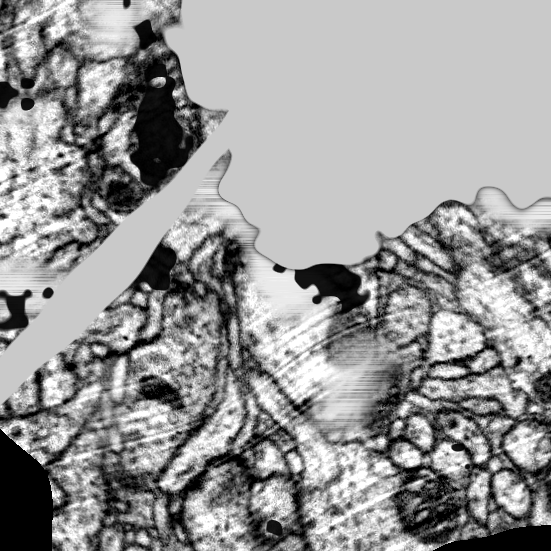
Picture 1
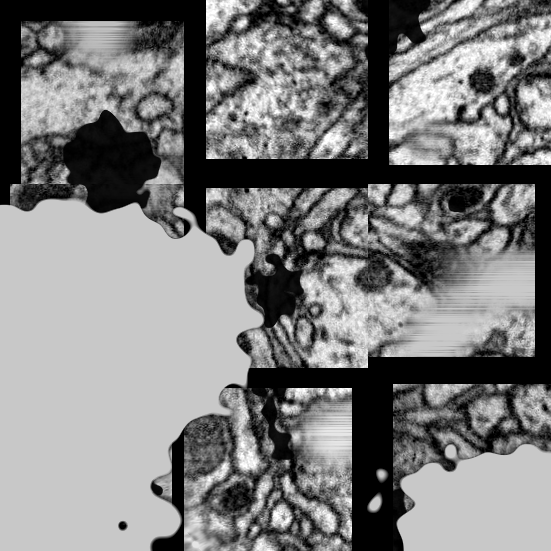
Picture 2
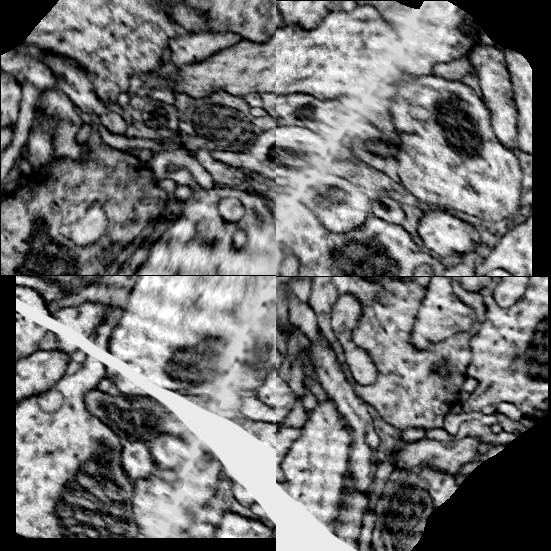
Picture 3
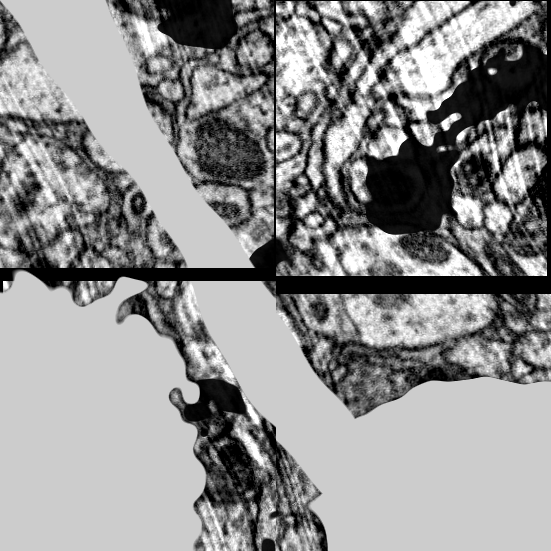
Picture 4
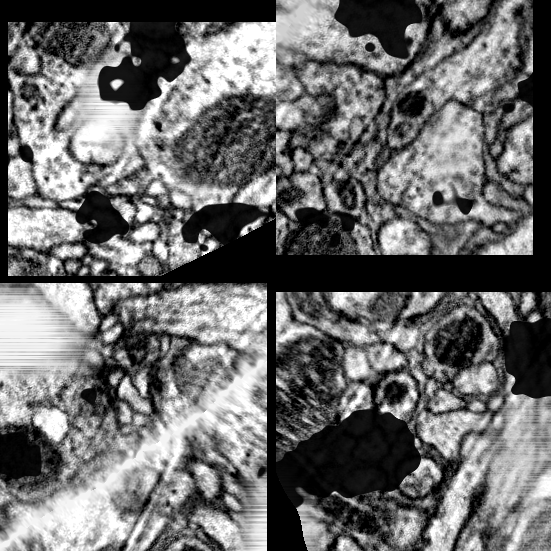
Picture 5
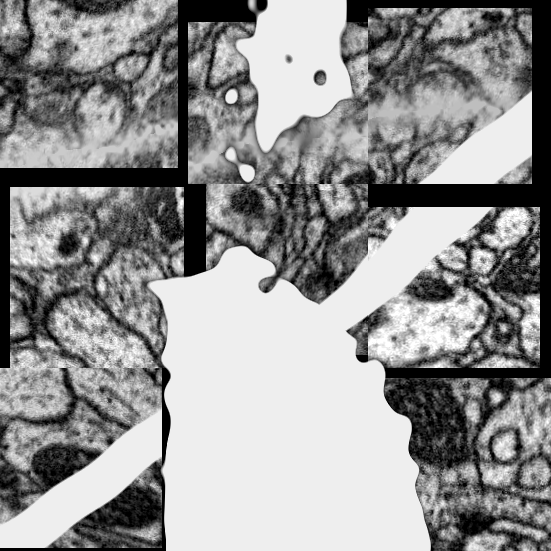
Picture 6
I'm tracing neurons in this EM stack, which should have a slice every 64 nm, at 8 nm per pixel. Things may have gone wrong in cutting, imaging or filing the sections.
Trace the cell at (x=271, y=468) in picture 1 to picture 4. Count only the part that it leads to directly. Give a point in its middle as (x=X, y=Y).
(x=478, y=356)

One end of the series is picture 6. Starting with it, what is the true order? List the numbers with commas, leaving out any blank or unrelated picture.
6, 5, 4, 3, 2, 1

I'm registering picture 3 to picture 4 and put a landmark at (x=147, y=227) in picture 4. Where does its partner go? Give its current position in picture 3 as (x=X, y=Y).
(x=352, y=188)

